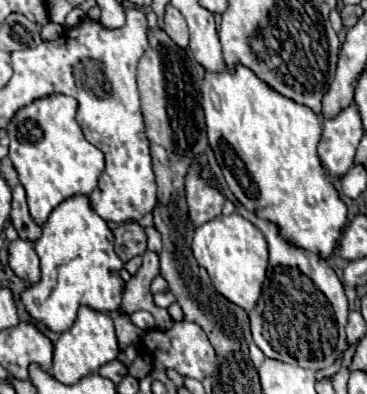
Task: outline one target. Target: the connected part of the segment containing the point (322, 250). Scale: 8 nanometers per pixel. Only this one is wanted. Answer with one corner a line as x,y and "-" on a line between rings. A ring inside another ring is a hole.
243,66
235,74
205,74
201,92
209,144
233,196
261,220
277,224
287,244
327,260
347,222
347,206
317,156
321,118
269,90

